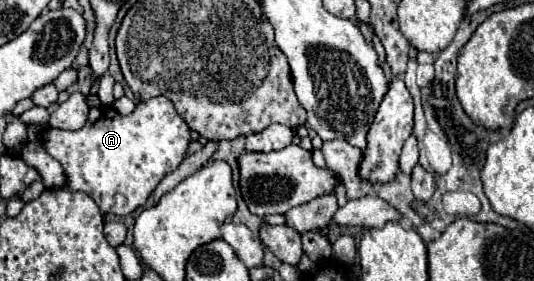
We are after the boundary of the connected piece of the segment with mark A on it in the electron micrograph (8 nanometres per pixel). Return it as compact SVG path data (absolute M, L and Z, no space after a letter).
M156 96L140 102L136 110L128 116L118 114L112 106L90 108L88 122L82 130L66 132L50 128L42 136L42 144L48 150L48 154L52 154L56 160L62 162L68 190L88 192L94 198L94 202L100 206L102 214L112 212L118 216L126 216L132 214L136 208L144 206L148 196L158 186L158 182L184 160L184 154L190 144L190 128L176 112L172 100L168 100L166 96Z

